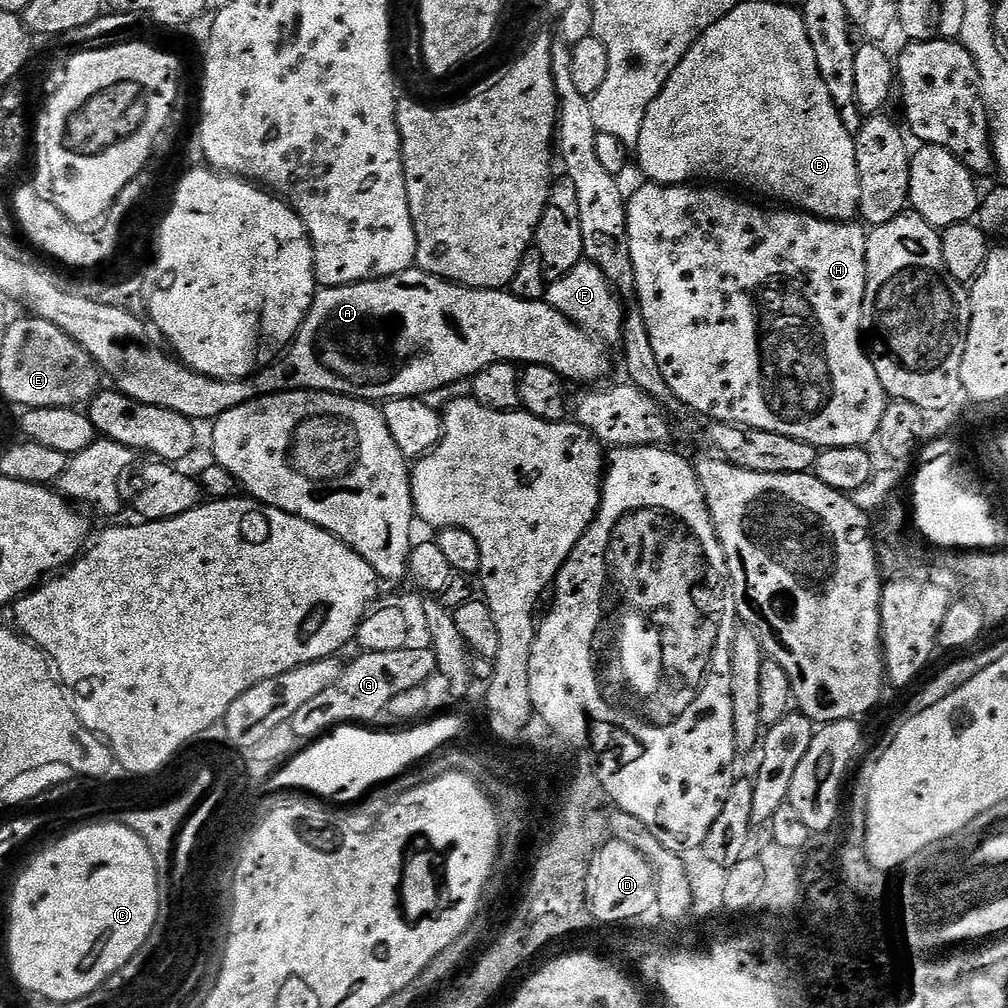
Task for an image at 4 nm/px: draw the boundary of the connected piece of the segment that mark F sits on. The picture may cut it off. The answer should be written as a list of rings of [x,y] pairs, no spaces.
[[[581,262],[566,275],[553,279],[549,283],[546,302],[554,310],[558,310],[567,320],[583,328],[593,337],[599,338],[605,345],[619,345],[624,334],[625,305],[612,283],[598,270],[598,266]]]

